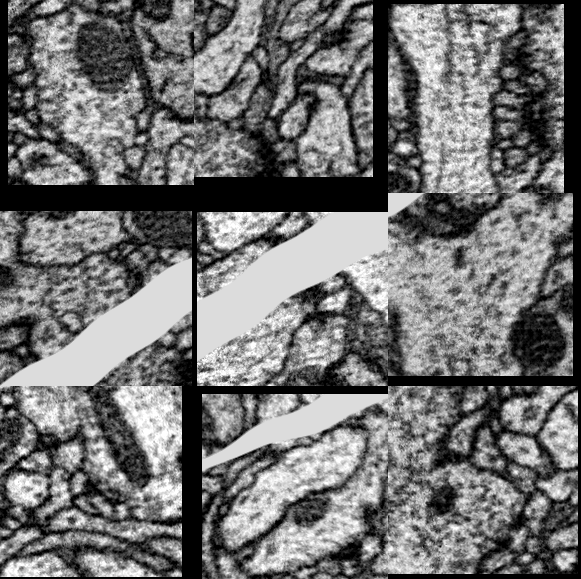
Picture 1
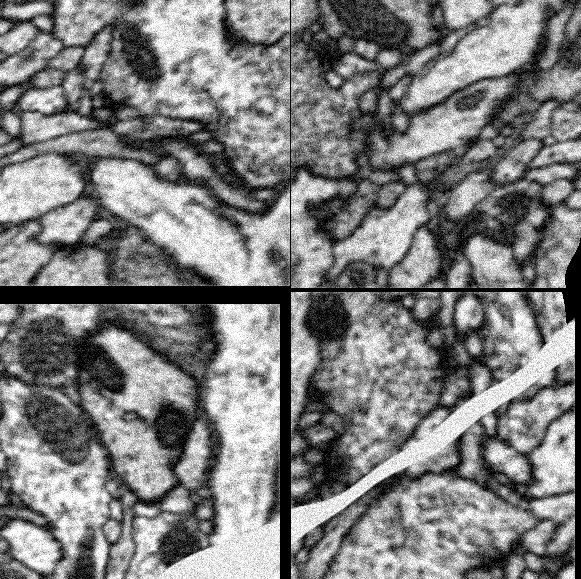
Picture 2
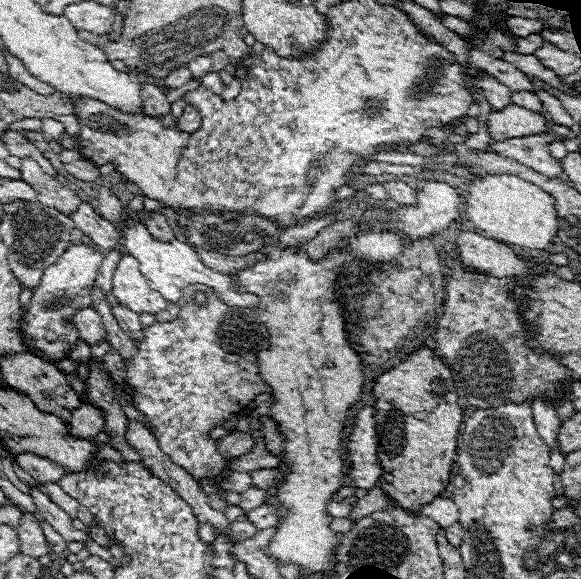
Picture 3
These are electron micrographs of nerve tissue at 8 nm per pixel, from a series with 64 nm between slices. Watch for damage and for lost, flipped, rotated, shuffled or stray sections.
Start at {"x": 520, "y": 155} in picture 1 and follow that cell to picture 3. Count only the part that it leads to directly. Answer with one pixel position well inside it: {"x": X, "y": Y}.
{"x": 240, "y": 530}

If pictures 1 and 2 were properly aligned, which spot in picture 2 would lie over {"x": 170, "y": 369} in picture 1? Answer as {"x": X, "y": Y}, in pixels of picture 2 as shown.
{"x": 338, "y": 117}

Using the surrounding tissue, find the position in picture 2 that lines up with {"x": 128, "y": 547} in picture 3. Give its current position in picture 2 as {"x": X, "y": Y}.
{"x": 458, "y": 565}

